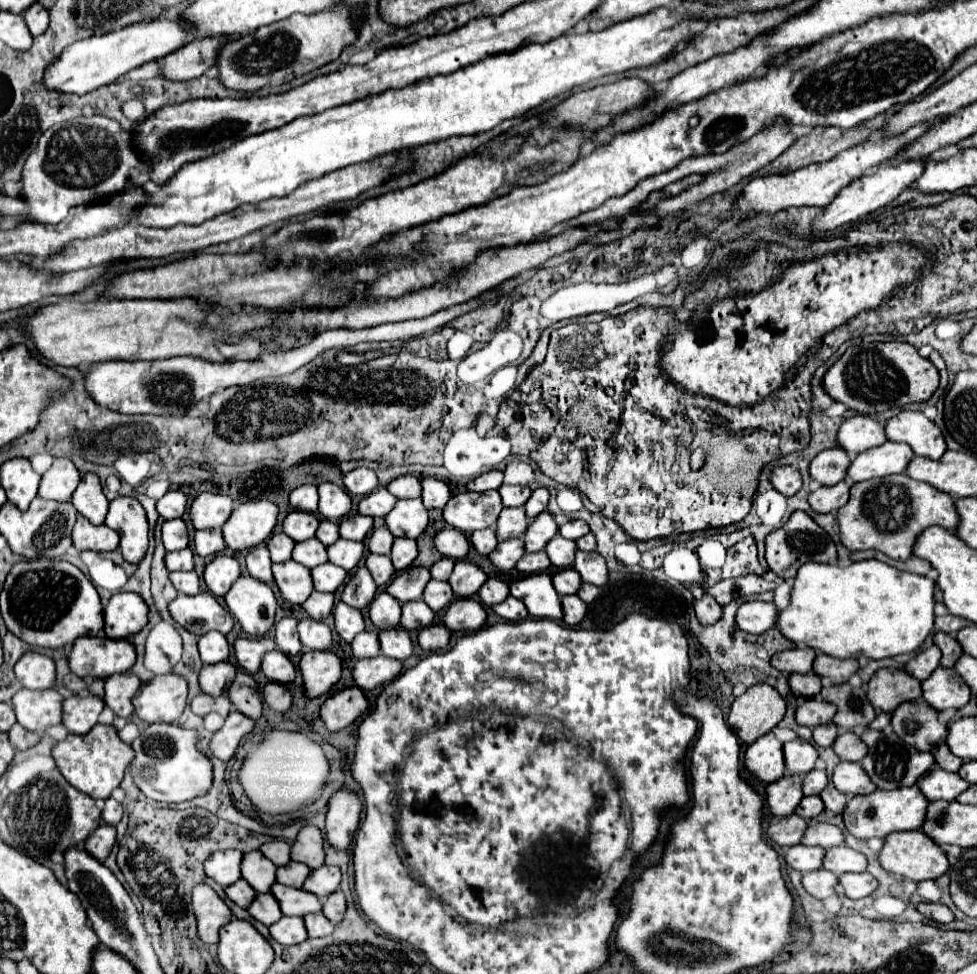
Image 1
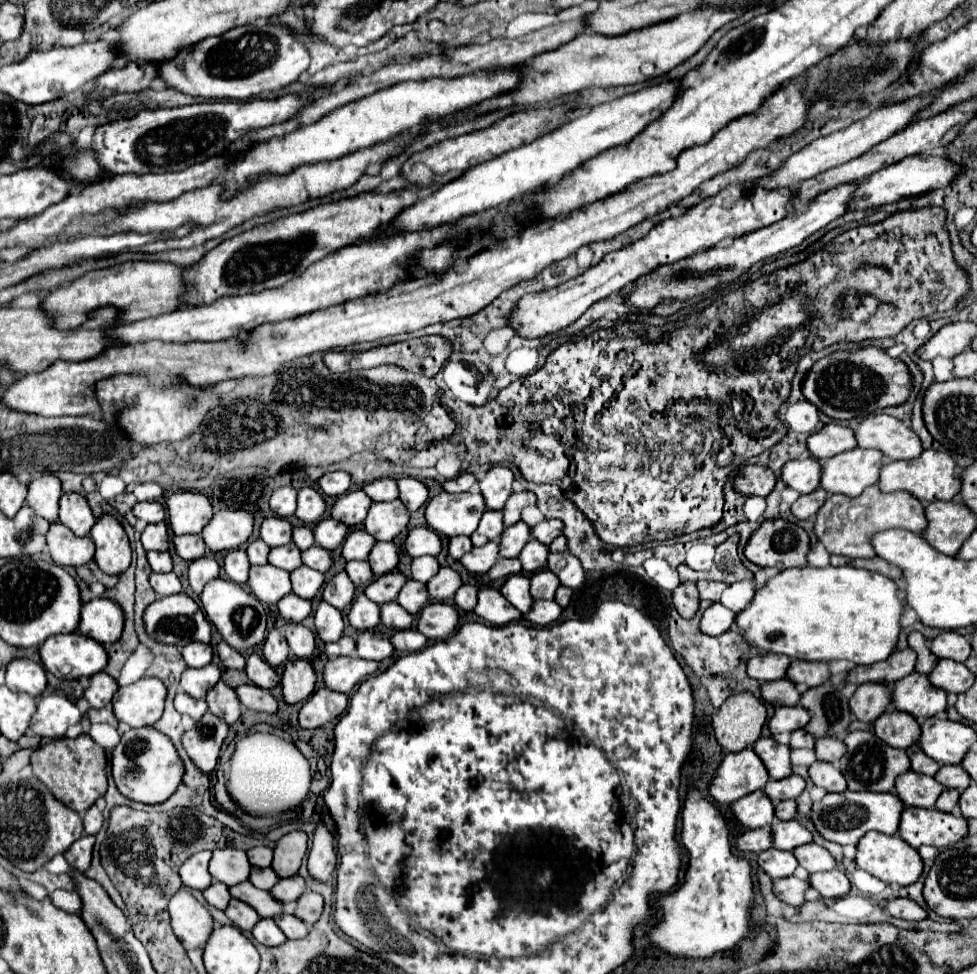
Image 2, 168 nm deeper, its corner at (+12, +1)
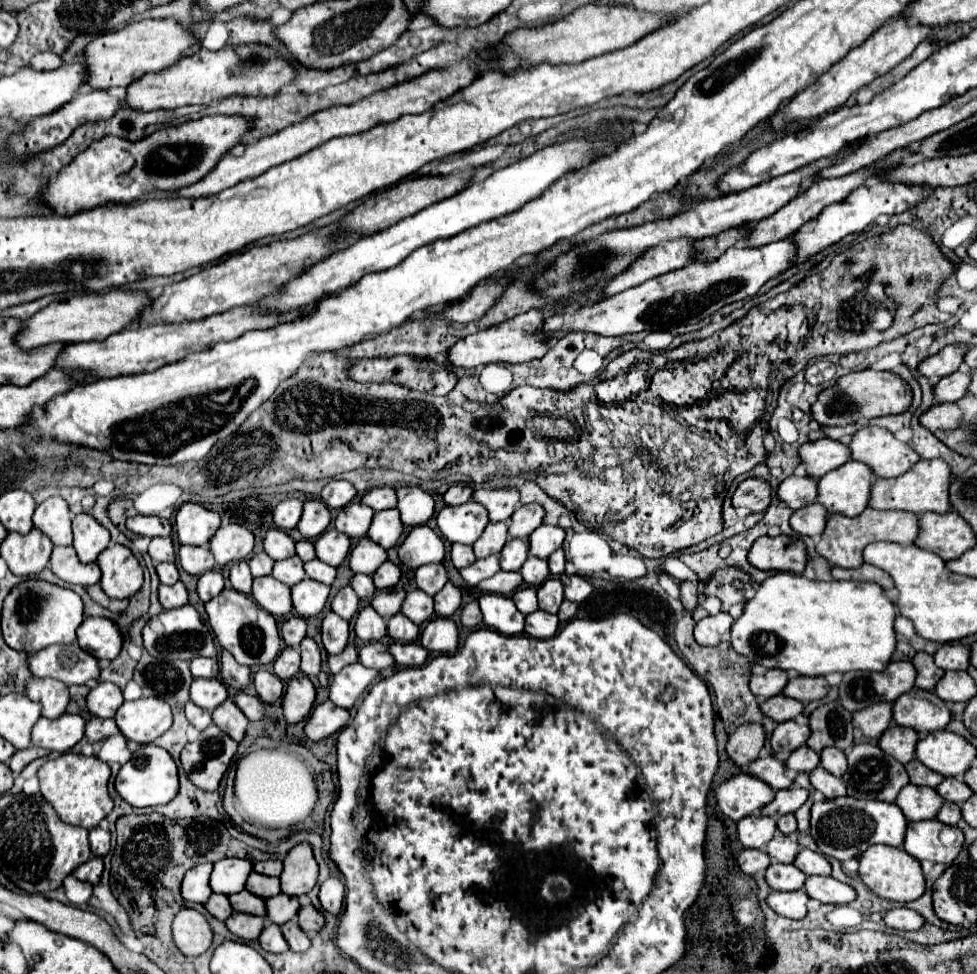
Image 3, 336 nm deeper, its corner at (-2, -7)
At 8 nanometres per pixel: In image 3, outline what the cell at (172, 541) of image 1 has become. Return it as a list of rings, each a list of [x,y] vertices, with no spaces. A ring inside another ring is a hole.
[[[152,538],[148,554],[154,562],[174,562],[174,546],[172,546],[172,538]],[[172,548],[172,552],[170,552]]]

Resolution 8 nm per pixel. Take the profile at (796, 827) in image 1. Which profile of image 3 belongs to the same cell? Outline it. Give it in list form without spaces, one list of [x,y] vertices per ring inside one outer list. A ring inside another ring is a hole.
[[[742,850],[736,858],[740,870],[744,874],[756,874],[758,870],[764,870],[770,866],[770,856],[766,856],[766,852],[762,850]]]

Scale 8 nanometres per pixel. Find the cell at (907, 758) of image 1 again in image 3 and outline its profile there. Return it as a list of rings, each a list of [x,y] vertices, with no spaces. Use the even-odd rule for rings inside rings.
[[[876,744],[852,746],[850,750],[846,750],[846,758],[848,758],[848,770],[842,776],[842,782],[846,784],[846,792],[852,798],[894,802],[898,792],[902,790],[902,786],[908,784],[908,774],[904,770],[904,766],[898,760],[894,760],[892,756],[888,756],[886,752],[882,752]]]

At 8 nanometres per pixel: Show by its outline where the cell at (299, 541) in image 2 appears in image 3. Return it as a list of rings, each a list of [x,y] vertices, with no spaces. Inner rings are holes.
[[[300,540],[300,542],[296,542],[296,556],[300,556],[302,562],[310,562],[310,560],[314,560],[314,558],[316,558],[316,556],[314,556],[314,544],[308,542],[308,540]]]

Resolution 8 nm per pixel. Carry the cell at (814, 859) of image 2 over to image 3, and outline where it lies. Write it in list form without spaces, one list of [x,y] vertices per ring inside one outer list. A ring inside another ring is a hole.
[[[800,850],[792,864],[798,870],[802,870],[806,876],[814,876],[814,874],[818,874],[818,876],[830,876],[830,864],[828,864],[828,860],[822,854],[812,852],[812,850]]]

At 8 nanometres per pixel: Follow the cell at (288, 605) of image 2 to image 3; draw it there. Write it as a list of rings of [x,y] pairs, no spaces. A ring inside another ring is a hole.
[[[292,616],[282,624],[282,640],[290,648],[298,648],[302,638],[306,636],[306,622],[300,616]]]

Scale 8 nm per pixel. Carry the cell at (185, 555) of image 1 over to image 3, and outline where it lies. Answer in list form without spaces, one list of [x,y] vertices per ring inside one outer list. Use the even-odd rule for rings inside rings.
[[[172,562],[170,564],[156,564],[156,572],[158,572],[158,578],[162,584],[172,586],[178,582],[178,568]]]

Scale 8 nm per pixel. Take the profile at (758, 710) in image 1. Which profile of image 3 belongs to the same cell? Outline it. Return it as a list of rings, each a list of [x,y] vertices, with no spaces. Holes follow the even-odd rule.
[[[744,724],[728,738],[728,756],[734,764],[748,766],[758,758],[760,748],[764,746],[764,728],[760,724]]]

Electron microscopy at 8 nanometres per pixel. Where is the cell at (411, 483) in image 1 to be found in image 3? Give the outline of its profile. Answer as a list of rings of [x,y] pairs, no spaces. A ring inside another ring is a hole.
[[[372,488],[370,492],[366,492],[360,500],[362,504],[370,506],[374,512],[386,510],[386,508],[396,508],[396,490],[394,488]]]

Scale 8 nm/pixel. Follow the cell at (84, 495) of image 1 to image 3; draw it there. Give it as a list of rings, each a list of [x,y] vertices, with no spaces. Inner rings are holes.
[[[78,514],[72,520],[72,532],[74,532],[74,550],[78,554],[78,560],[82,564],[96,562],[98,554],[108,548],[110,534],[104,526],[100,526],[90,514]]]

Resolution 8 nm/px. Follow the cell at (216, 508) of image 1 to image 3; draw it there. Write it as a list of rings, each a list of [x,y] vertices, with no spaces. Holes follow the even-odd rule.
[[[182,504],[176,514],[176,536],[180,544],[208,546],[220,526],[220,514],[206,510],[202,504]]]

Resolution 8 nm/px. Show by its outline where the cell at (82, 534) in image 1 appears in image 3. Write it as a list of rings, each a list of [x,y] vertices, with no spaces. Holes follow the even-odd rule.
[[[56,546],[50,556],[50,570],[64,582],[70,584],[80,584],[80,586],[90,586],[98,584],[100,580],[100,568],[96,562],[92,564],[82,564],[74,552],[72,546],[62,548]]]

